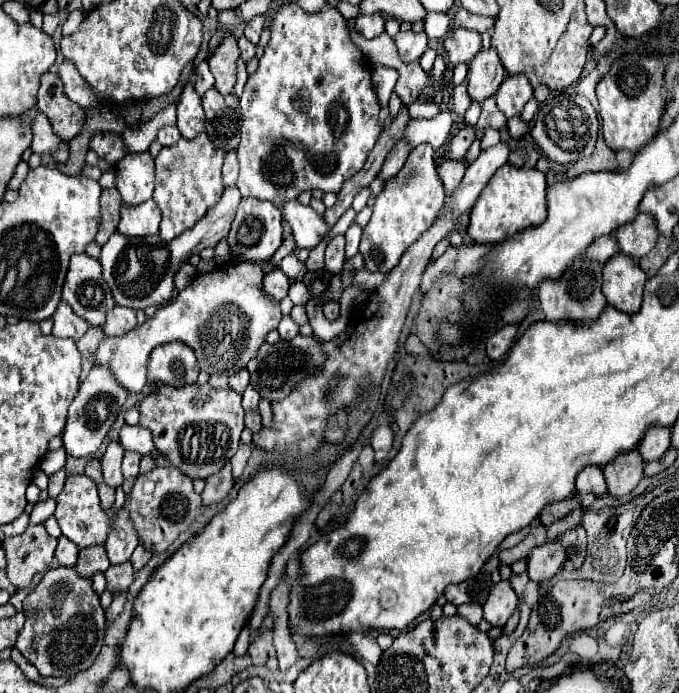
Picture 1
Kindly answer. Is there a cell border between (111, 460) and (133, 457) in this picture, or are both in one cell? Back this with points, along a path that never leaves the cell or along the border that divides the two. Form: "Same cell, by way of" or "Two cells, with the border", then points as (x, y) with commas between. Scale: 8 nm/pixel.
Two cells, with the border (124, 479), (122, 473), (122, 461), (124, 453), (126, 451)

